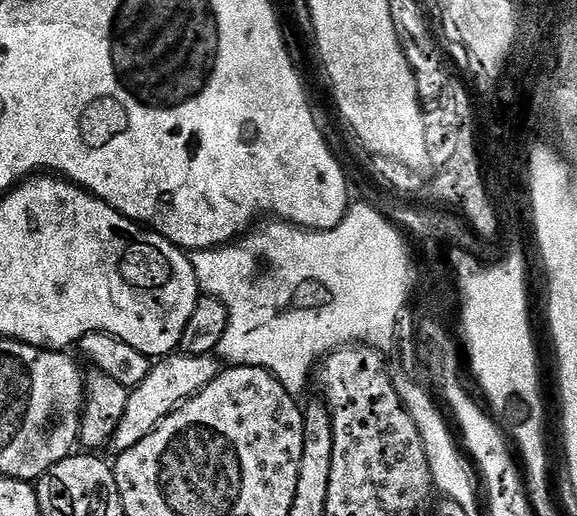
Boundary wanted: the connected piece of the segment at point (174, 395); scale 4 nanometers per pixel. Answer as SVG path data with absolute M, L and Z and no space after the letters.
M173 354L153 363L150 374L136 388L131 389L126 402L126 414L122 414L122 422L112 436L110 445L113 453L119 454L138 446L146 434L150 434L174 409L186 403L190 398L197 396L210 382L214 382L220 375L222 364L215 355L210 356L185 356Z

